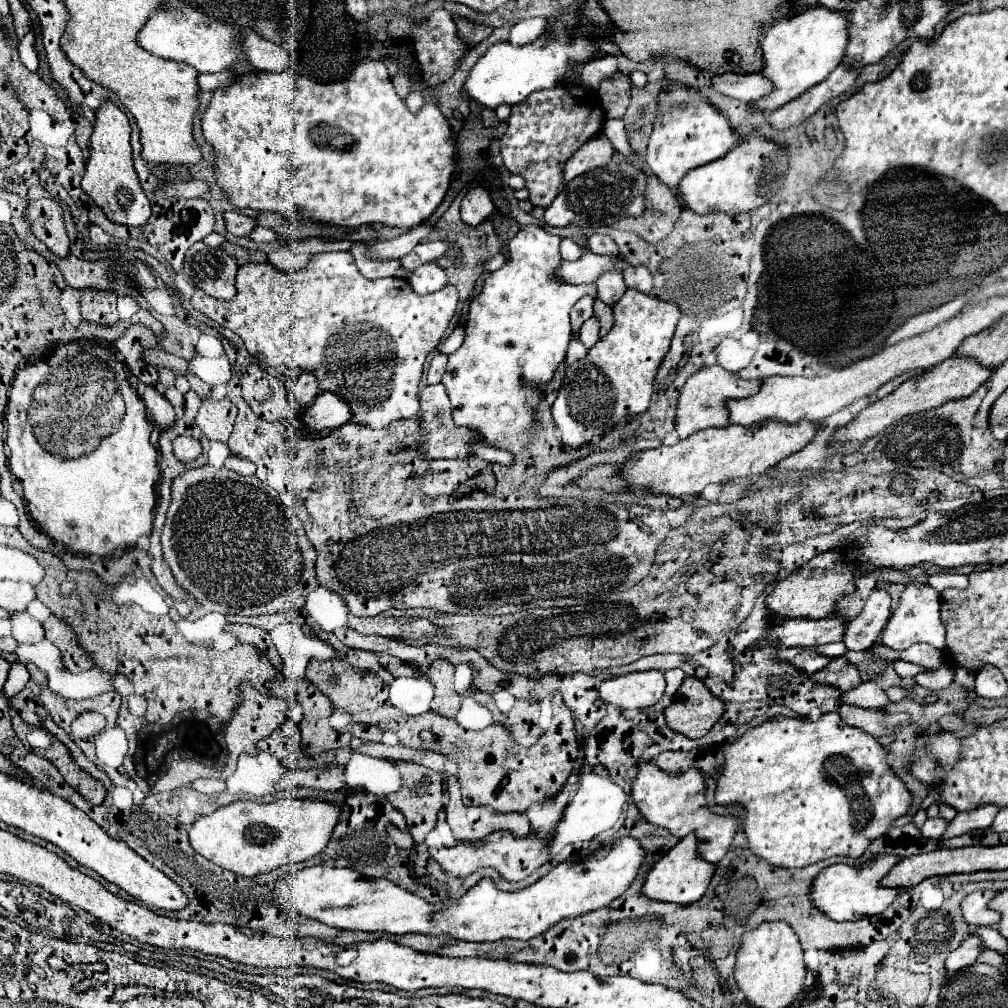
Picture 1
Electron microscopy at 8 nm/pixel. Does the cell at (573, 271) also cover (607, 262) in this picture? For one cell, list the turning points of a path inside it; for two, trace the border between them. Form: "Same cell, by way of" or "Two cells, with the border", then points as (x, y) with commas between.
Same cell, by way of (590, 270)

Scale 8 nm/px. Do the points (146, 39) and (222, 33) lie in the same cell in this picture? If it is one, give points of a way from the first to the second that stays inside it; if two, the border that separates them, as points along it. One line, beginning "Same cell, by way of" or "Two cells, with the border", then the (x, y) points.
Same cell, by way of (184, 27)

